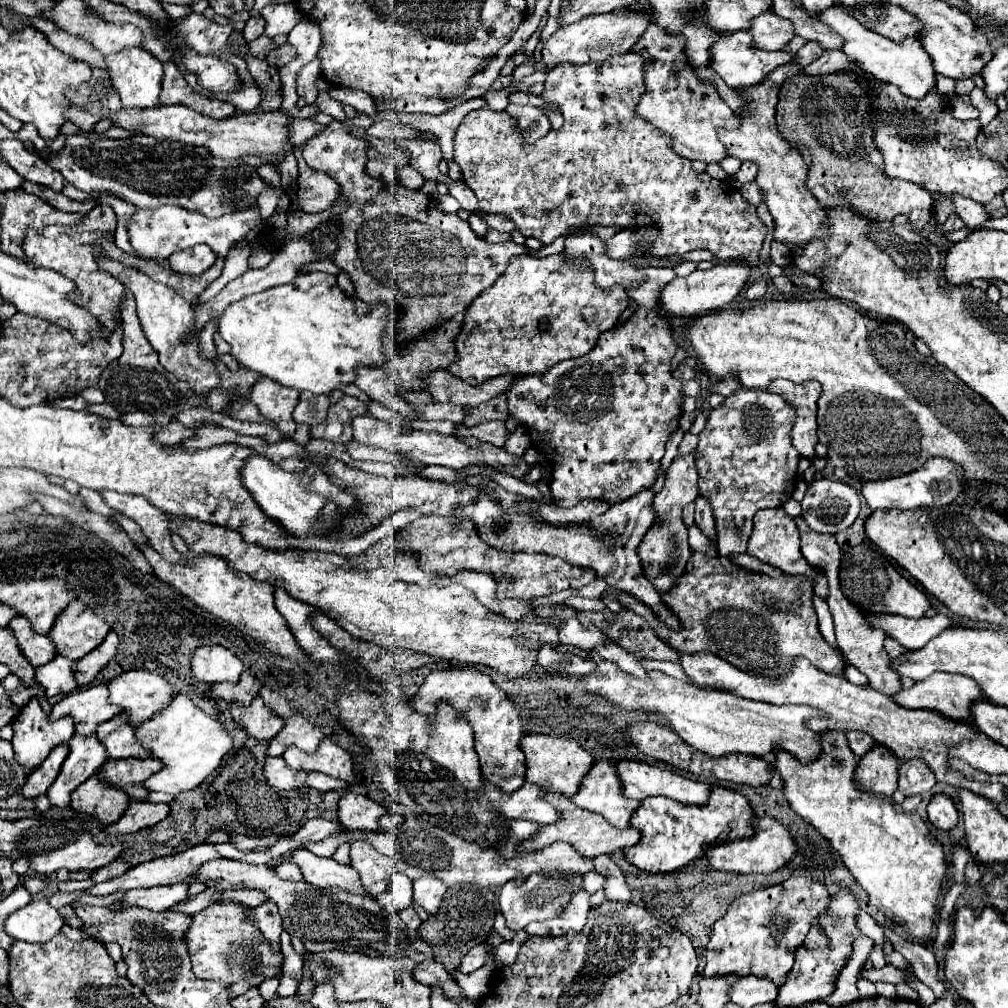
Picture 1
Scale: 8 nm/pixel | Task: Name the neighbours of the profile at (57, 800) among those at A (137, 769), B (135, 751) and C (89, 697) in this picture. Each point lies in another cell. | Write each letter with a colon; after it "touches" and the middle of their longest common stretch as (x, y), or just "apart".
A: touches (101, 765)
B: touches (103, 745)
C: touches (83, 736)

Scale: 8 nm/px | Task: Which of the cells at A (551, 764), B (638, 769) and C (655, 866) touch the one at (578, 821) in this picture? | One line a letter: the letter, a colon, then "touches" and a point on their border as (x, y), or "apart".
A: touches (558, 793)
B: apart
C: touches (639, 837)

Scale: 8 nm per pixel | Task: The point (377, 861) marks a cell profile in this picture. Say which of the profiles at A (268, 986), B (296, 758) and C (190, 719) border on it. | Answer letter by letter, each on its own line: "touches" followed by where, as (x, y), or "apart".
A: apart
B: apart
C: apart

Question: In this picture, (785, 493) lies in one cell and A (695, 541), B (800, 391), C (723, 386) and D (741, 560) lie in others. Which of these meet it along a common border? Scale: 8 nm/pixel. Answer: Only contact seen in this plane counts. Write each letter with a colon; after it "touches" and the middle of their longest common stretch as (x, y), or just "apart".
A: touches (717, 549)
B: touches (793, 422)
C: touches (733, 392)
D: touches (738, 553)

